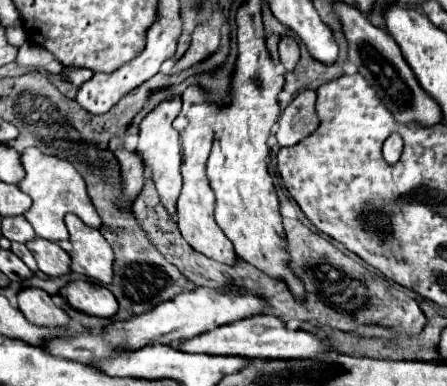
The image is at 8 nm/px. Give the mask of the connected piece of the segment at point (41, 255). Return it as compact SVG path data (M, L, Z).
M34 238L28 244L28 250L34 254L38 268L48 276L64 276L70 272L70 254L62 250L56 242L48 242L44 238Z

